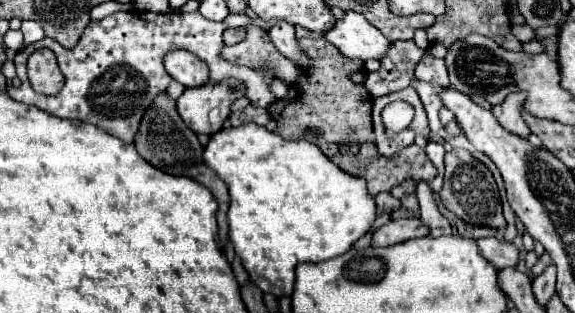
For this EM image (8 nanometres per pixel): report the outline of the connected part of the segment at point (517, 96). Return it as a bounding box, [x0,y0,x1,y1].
[492,93,530,139]

